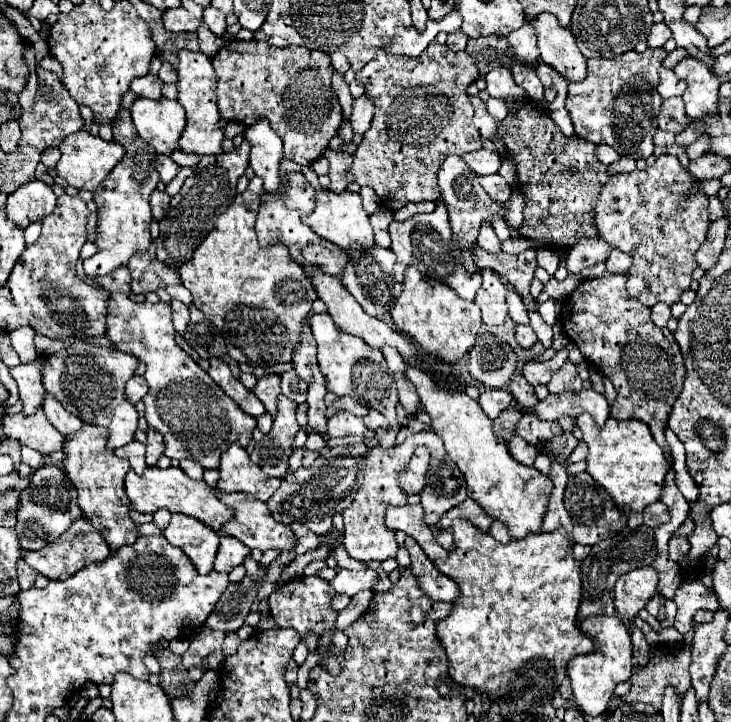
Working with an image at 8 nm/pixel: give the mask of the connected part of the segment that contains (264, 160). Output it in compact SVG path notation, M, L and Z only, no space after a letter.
M257 119L257 123L247 127L243 137L251 145L249 165L255 171L255 175L263 179L265 191L279 191L279 161L283 157L283 143L279 135L269 127L265 119Z

